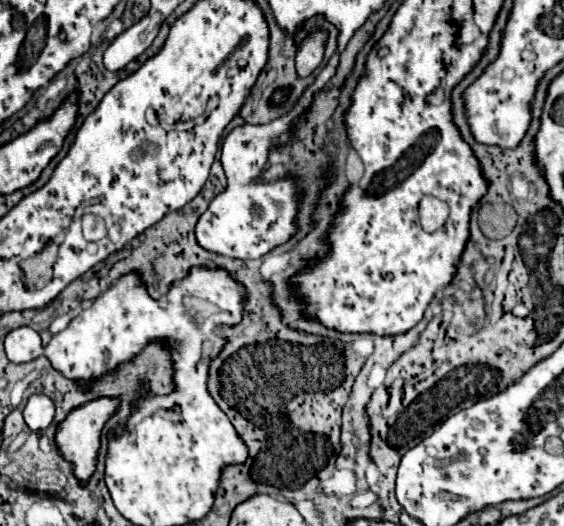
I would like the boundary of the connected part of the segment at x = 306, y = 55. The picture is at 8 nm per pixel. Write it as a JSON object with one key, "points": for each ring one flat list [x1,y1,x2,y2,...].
{"points":[[316,32,316,34,310,34,298,48,298,54,296,54,296,70,298,70,298,76,308,76,322,60,322,54,324,54,324,42,326,42,326,34,324,32]]}

